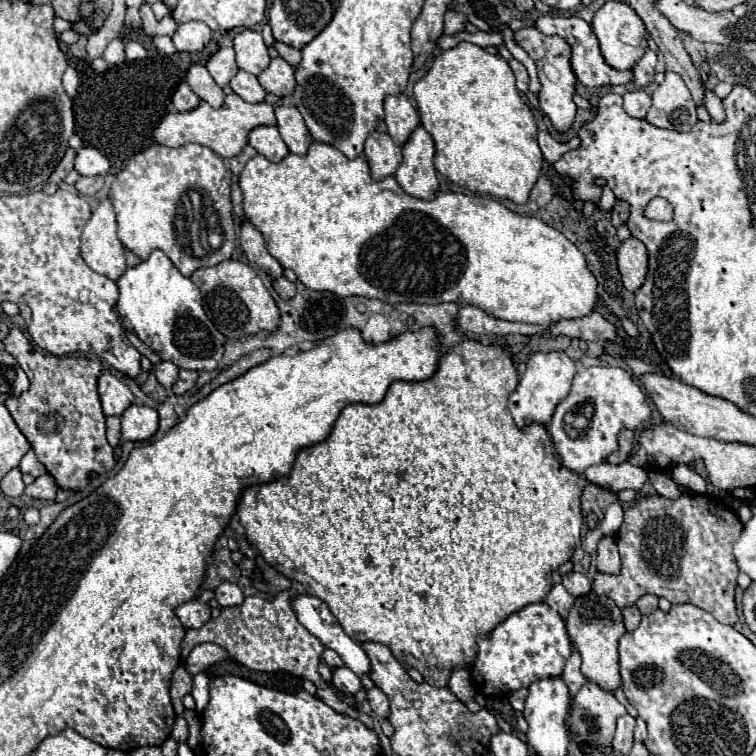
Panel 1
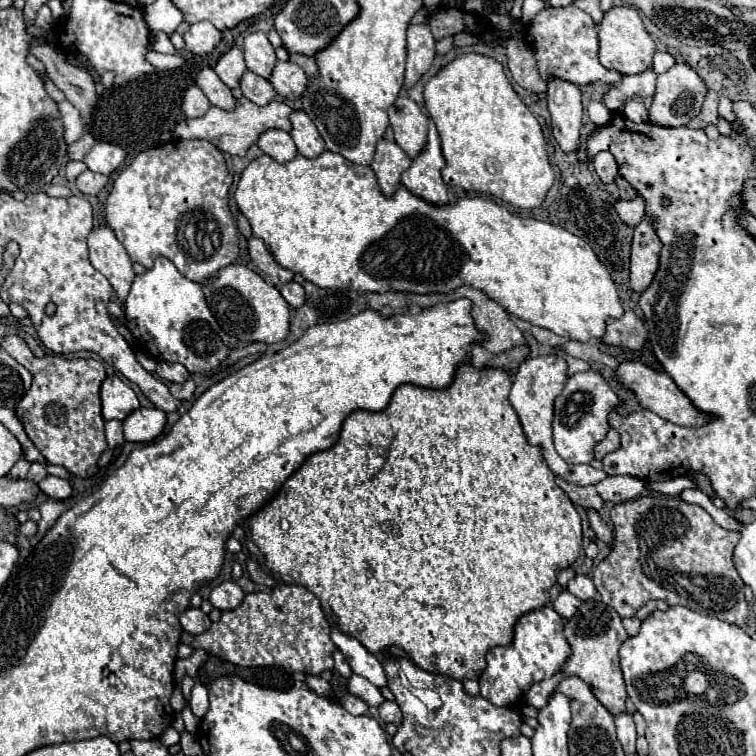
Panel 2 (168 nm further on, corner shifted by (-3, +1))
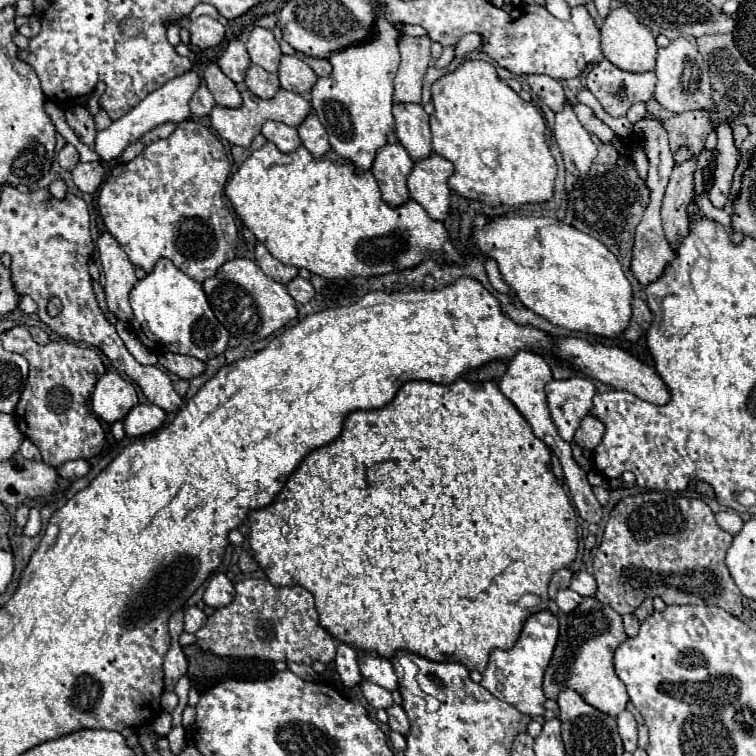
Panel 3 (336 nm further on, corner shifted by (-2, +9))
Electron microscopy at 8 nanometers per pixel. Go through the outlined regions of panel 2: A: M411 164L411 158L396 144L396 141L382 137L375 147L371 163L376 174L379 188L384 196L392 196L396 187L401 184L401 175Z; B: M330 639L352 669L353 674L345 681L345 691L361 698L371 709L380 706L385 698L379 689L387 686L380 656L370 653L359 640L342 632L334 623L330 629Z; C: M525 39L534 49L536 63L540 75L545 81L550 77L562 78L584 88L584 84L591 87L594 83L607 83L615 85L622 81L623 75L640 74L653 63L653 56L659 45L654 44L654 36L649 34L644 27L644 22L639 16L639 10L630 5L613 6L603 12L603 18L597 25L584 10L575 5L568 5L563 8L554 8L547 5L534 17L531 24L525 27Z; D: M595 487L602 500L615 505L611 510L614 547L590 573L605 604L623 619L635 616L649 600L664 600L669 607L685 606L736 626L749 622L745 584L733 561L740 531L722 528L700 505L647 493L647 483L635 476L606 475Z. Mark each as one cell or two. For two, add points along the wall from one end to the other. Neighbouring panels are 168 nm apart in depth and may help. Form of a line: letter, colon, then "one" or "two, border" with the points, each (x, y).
A: one
B: two, border (353, 674), (362, 675), (378, 689)
C: two, border (597, 25), (598, 60), (608, 69), (618, 71), (622, 75)
D: two, border (645, 492), (632, 499), (614, 504)

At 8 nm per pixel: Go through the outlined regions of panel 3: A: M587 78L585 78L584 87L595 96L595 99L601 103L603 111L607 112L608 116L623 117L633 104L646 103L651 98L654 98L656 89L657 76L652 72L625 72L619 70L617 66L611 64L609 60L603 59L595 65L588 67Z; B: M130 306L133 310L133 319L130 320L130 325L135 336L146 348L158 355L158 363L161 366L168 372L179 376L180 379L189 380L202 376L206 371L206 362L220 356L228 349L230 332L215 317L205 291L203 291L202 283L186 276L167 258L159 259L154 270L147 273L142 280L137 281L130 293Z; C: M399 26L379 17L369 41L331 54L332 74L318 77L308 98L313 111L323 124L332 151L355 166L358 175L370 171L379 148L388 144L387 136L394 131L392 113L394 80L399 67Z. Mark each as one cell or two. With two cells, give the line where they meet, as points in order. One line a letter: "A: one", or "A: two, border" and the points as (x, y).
A: one
B: two, border (158, 355), (170, 351), (193, 355), (205, 362)
C: one

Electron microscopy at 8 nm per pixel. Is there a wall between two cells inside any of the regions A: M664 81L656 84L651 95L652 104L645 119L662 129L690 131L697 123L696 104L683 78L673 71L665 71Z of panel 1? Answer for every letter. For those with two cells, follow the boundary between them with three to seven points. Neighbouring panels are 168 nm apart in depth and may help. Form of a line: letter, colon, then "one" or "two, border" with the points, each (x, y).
A: one

